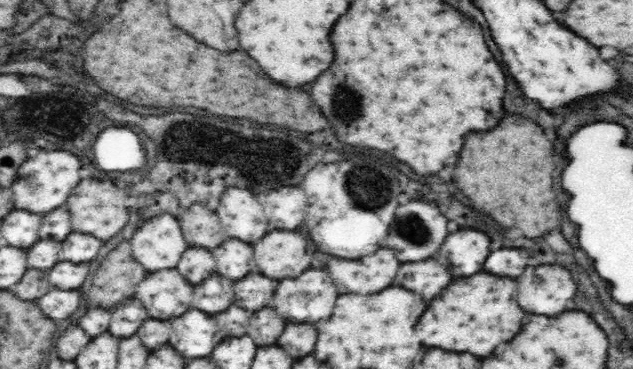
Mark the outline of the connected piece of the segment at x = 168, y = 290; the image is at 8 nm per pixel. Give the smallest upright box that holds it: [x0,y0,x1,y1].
[135,268,193,320]

